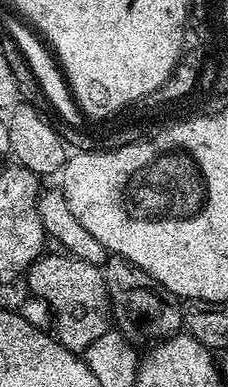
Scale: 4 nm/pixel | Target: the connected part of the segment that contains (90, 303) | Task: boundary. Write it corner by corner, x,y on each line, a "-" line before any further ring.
43,254
38,257
38,261
31,268
26,269
24,273
24,281
30,287
30,292
38,300
43,300
50,307
50,312
54,315
54,328
56,338
70,352
79,354
85,353
88,346
92,346
92,342
96,342
96,338
100,338
100,334
111,331
112,317
110,314
110,299
106,293
106,283
102,277
102,270
99,265
89,264
75,256
65,254
57,254
58,256
49,256

